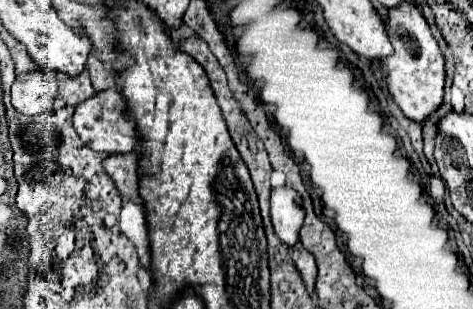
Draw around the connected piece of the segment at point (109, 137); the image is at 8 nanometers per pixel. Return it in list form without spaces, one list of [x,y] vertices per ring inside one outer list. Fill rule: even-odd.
[[[110,88],[110,90],[98,92],[94,98],[86,100],[86,102],[82,102],[82,106],[78,106],[78,110],[74,114],[74,128],[76,128],[78,136],[82,138],[82,142],[96,152],[128,154],[136,148],[138,134],[136,134],[134,118],[128,118],[126,112],[128,112],[126,98],[116,88]]]

